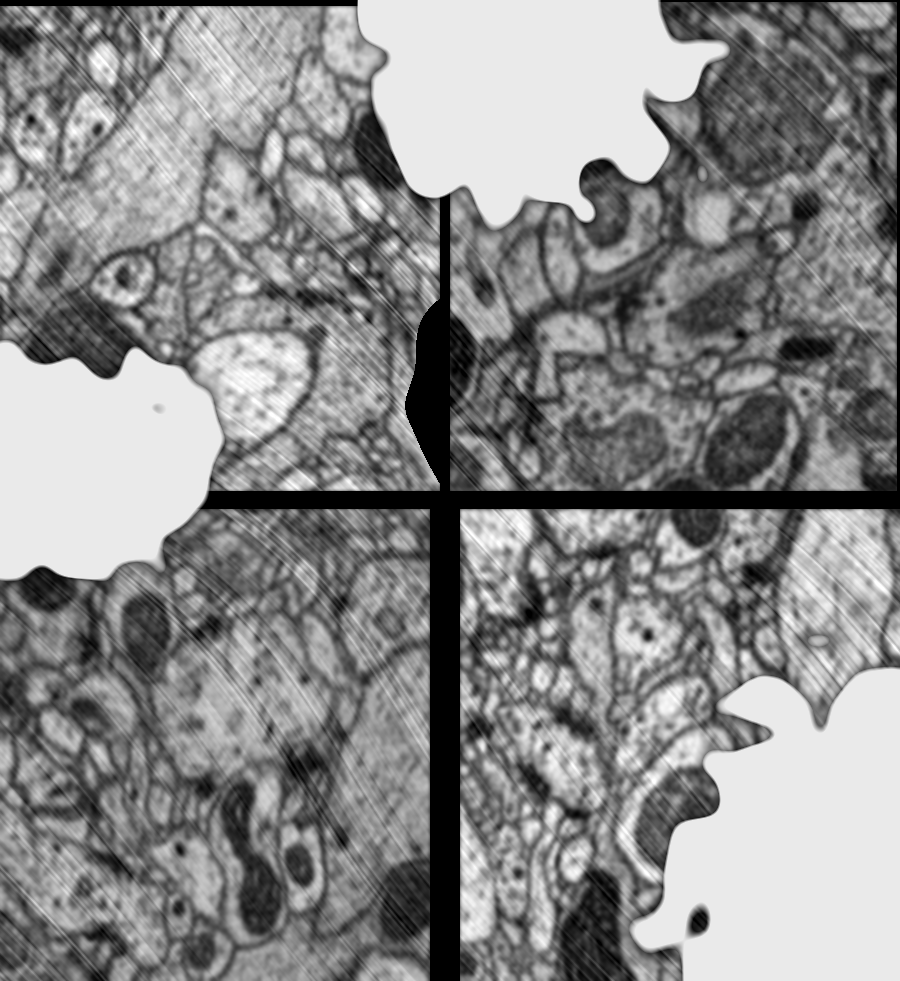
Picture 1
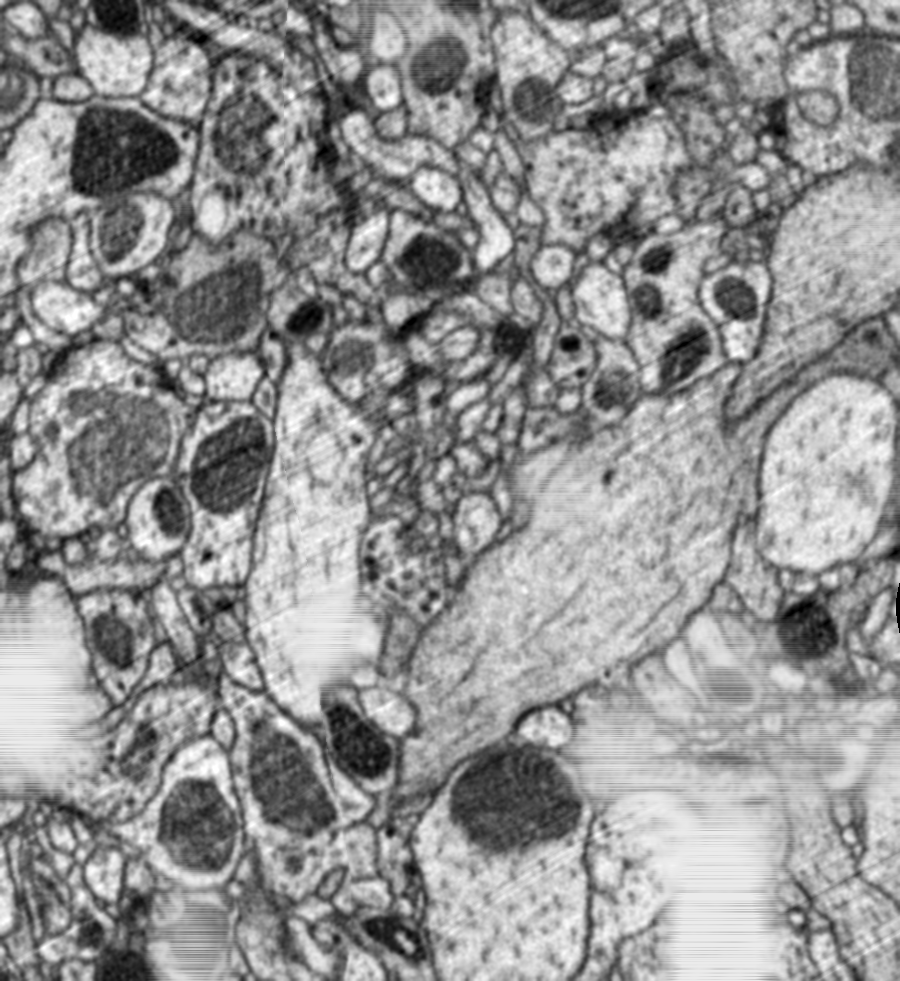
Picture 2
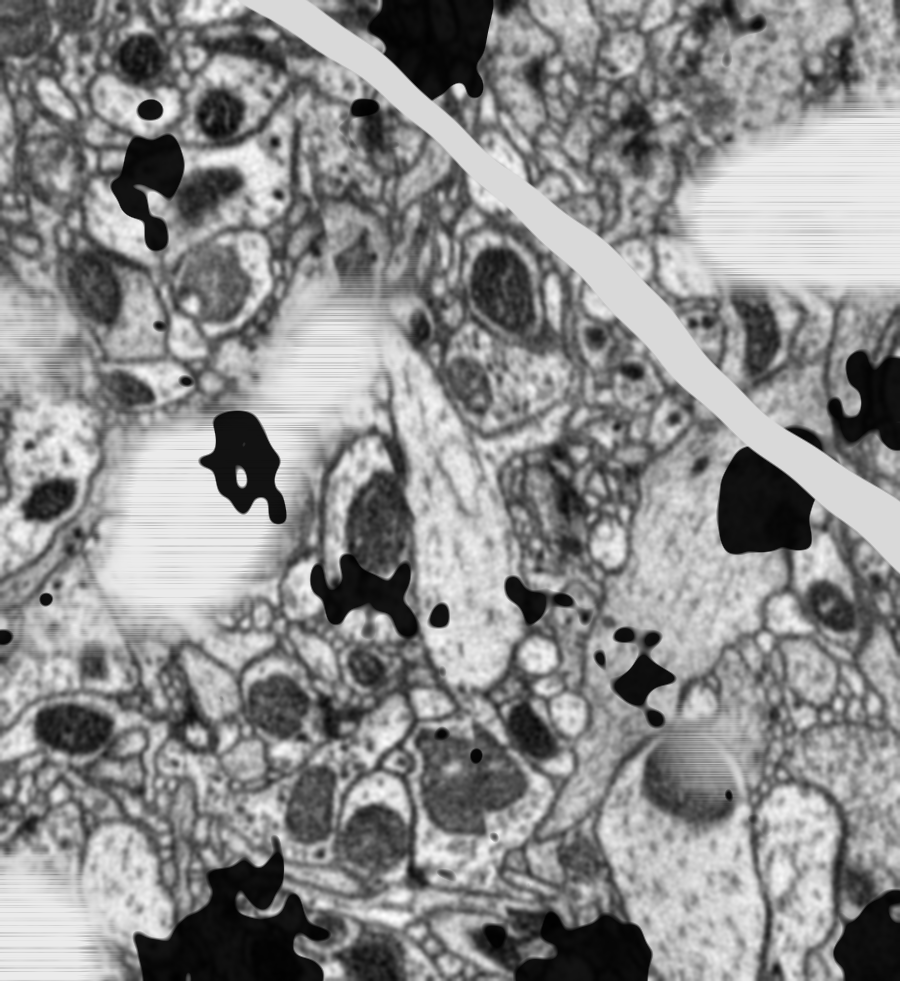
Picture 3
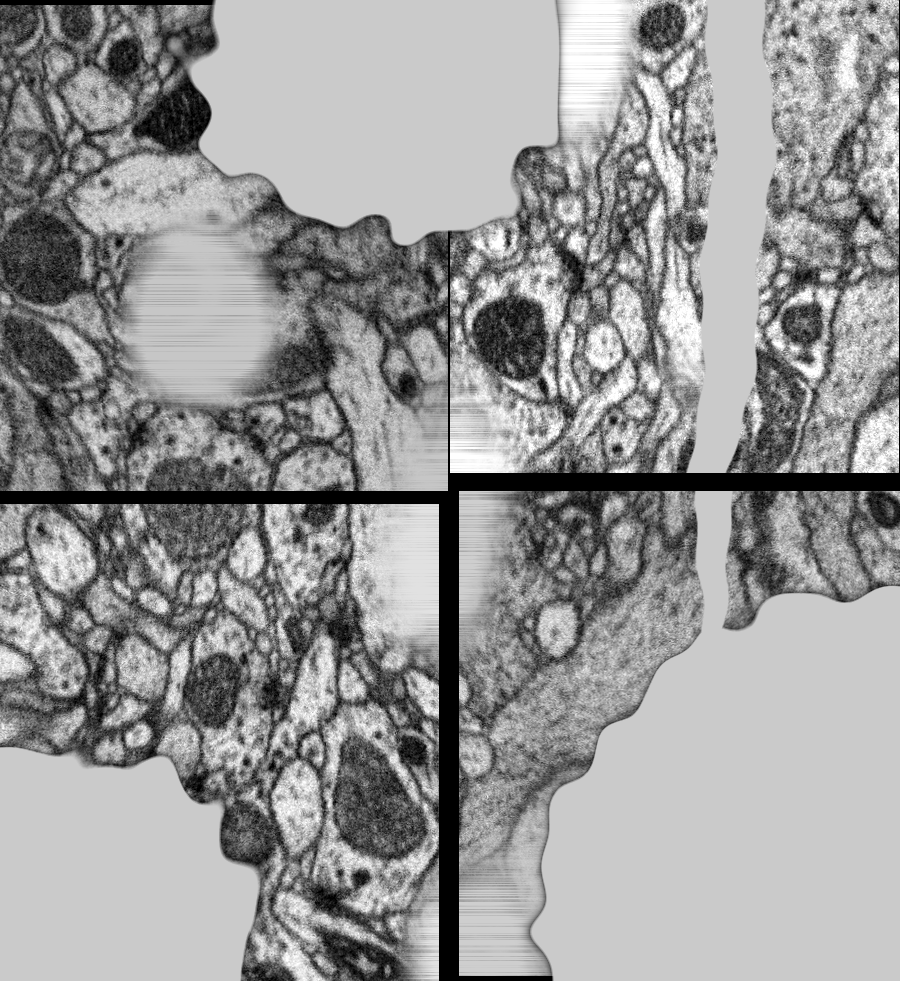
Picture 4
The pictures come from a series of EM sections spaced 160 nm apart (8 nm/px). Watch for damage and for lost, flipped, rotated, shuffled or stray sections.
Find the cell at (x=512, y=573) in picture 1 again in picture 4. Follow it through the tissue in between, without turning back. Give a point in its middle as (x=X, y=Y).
(x=65, y=559)

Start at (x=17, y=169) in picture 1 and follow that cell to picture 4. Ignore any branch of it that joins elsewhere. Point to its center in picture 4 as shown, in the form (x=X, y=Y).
(x=429, y=696)

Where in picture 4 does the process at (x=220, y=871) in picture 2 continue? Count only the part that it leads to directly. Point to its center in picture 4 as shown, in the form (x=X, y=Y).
(x=298, y=800)

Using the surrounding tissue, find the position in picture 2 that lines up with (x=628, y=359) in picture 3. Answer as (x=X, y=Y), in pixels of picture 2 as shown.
(x=562, y=337)

